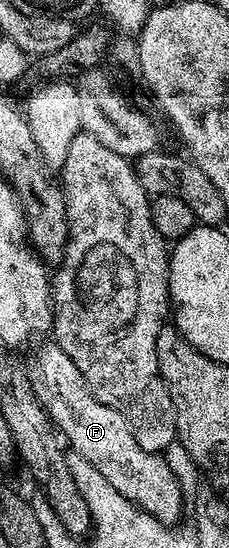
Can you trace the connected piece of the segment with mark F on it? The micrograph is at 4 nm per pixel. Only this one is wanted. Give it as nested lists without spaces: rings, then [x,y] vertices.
[[[48,342],[33,356],[33,368],[28,369],[29,380],[37,395],[37,401],[53,421],[56,431],[67,441],[68,447],[76,455],[89,462],[123,498],[127,499],[149,516],[154,516],[160,524],[176,525],[181,516],[181,483],[170,470],[164,455],[143,450],[135,442],[135,434],[129,424],[115,410],[99,402],[91,394],[85,379],[75,364],[56,342]]]

